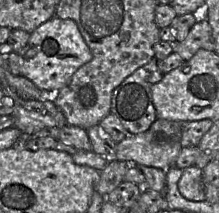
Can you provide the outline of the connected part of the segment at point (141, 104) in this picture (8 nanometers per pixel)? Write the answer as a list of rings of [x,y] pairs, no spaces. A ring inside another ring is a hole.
[[[153,58],[126,77],[113,91],[111,113],[131,134],[149,130],[157,119],[151,87],[165,75],[157,63],[158,60]]]

